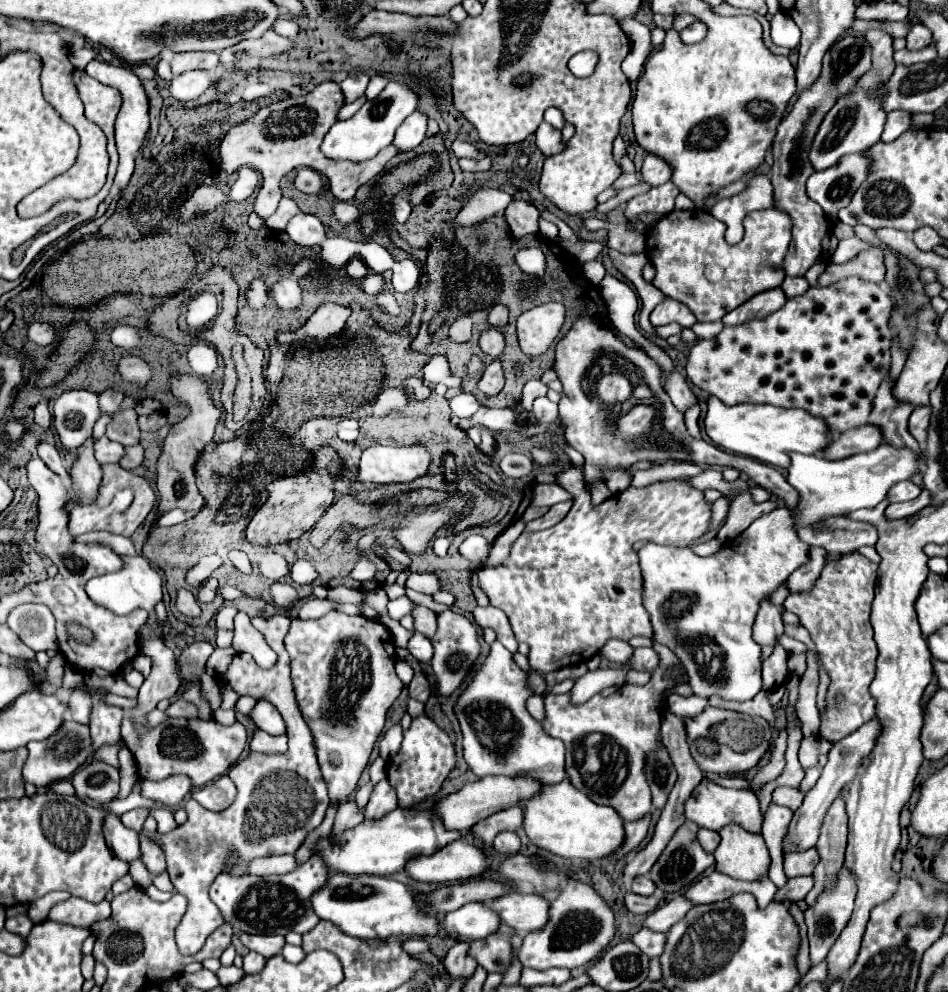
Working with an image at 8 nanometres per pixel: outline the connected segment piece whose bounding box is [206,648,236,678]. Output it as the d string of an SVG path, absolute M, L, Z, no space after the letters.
M216 648L214 654L208 658L208 674L210 676L220 676L220 672L224 672L224 668L228 668L228 660L232 660L232 654L236 654L232 648Z

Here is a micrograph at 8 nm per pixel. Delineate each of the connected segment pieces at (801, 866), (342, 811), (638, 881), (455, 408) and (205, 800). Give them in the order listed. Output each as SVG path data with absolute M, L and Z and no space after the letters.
M810 848L804 852L790 852L784 856L784 872L788 878L806 876L814 872L818 862L820 862L820 856L816 848Z
M346 800L340 804L334 828L352 828L364 820L364 808L356 806L356 800Z
M636 876L634 880L632 880L632 884L630 884L630 890L634 892L634 894L642 894L642 896L650 896L652 892L654 892L654 884L652 884L652 880L648 878L648 876Z
M460 392L458 396L454 396L454 398L450 400L450 410L452 410L452 416L454 416L454 418L468 418L468 416L472 416L478 408L480 408L478 400L476 400L472 394L466 394L466 392Z
M228 774L216 778L214 782L202 786L202 788L194 788L190 792L190 798L194 798L198 804L202 804L208 810L228 808L234 802L234 796L236 796L236 786L228 778Z

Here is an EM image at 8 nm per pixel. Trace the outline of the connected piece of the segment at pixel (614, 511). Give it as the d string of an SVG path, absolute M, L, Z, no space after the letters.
M572 463L568 468L560 470L556 474L556 484L574 496L574 506L566 518L548 530L522 534L514 542L510 558L504 566L482 568L478 572L480 586L488 594L490 604L506 612L516 640L530 646L530 670L526 672L526 682L532 694L542 694L546 690L544 676L548 672L560 670L560 666L572 666L590 660L610 638L652 638L650 614L642 602L644 578L638 552L632 544L638 540L650 540L656 544L690 546L692 540L704 536L710 522L710 504L704 500L704 494L680 480L654 482L644 488L630 486L598 506L592 504L590 492L586 490L583 467Z

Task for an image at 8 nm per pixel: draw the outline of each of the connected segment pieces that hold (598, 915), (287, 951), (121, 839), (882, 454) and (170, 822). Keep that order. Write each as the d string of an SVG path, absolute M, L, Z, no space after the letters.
M570 878L566 888L554 900L550 900L548 924L542 930L530 932L524 938L518 960L522 962L522 966L534 970L546 970L552 966L574 970L598 960L606 952L614 936L616 916L608 902L592 886Z
M286 944L284 950L282 950L282 956L288 960L288 962L294 962L298 964L306 954L302 952L302 946L292 946L292 944Z
M106 814L102 822L102 834L106 838L108 848L124 862L140 858L140 846L138 846L138 832L132 832L130 828L124 828L118 816Z
M878 446L872 452L856 454L844 460L822 460L818 456L804 456L790 452L790 466L788 470L788 482L800 492L800 522L802 524L814 524L828 516L842 516L846 512L858 510L858 508L874 508L878 502L882 502L888 494L888 490L900 482L908 480L912 474L920 470L920 462L916 460L916 454L912 450L896 450L892 446Z
M157 807L150 810L150 815L157 822L157 831L160 834L168 834L172 832L178 824L174 819L173 812L170 811L167 807Z

